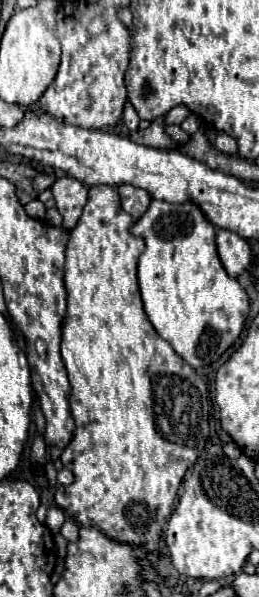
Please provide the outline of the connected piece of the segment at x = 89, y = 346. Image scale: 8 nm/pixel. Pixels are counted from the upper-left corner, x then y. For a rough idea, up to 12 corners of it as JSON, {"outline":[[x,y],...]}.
{"outline":[[89,189],[65,257],[75,433],[55,503],[159,553],[209,437],[145,315],[133,219]]}

